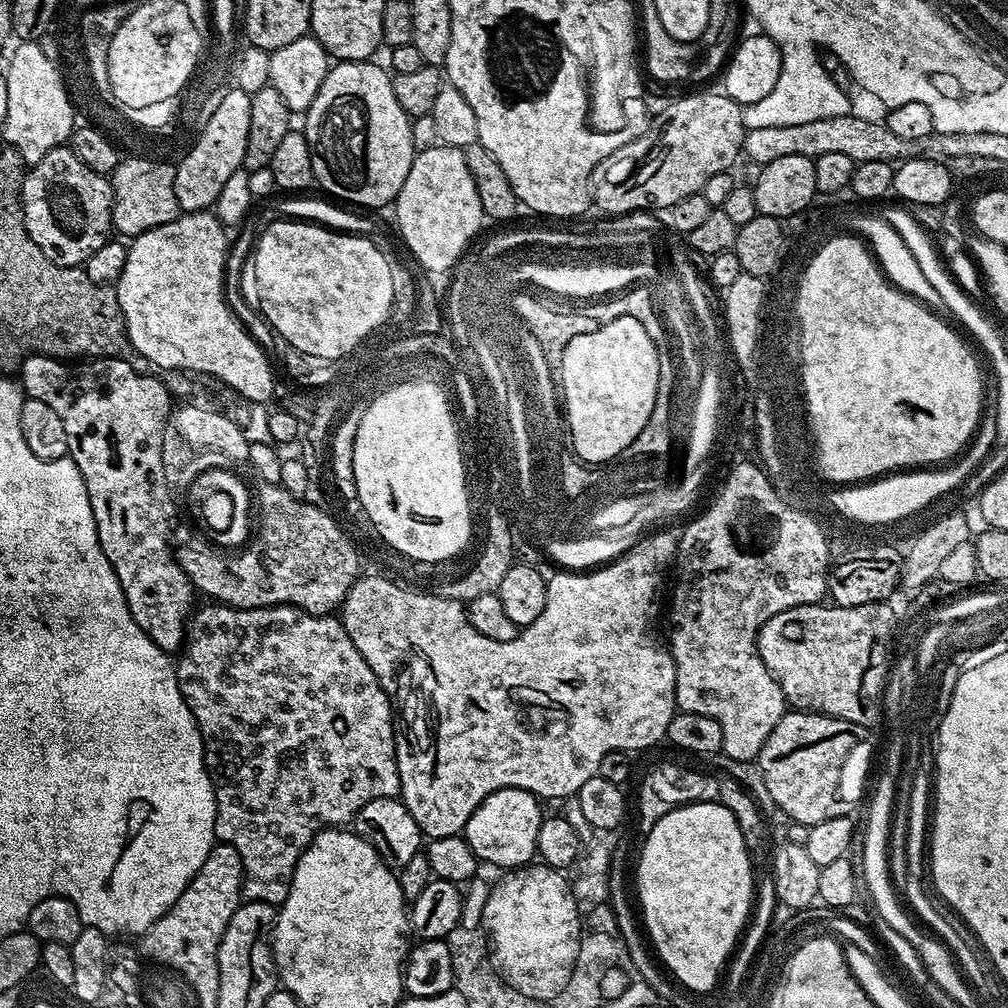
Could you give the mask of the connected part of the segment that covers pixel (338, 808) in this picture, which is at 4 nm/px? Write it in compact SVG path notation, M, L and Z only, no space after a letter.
M219 602L209 603L209 608L200 608L191 613L186 624L186 639L182 651L175 661L178 686L186 706L194 714L204 743L204 764L212 775L212 785L216 791L216 838L219 843L232 844L242 858L244 879L242 896L245 901L257 900L267 904L281 905L286 902L292 875L296 869L296 859L306 850L306 846L323 829L344 826L358 815L368 802L375 799L399 797L400 779L396 765L396 725L394 704L388 691L380 685L380 679L372 667L358 654L358 646L346 634L343 619L335 615L316 616L304 612L291 604L276 604L272 608L229 608Z

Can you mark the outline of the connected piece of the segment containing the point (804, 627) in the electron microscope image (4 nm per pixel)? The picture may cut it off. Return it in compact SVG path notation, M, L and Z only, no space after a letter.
M831 602L803 604L790 610L782 610L762 626L758 634L756 649L760 652L766 670L778 682L785 701L801 712L821 712L824 716L842 718L856 724L858 706L858 684L860 674L866 666L870 642L874 636L882 636L882 630L889 630L898 617L891 603L867 604L866 606L838 606Z

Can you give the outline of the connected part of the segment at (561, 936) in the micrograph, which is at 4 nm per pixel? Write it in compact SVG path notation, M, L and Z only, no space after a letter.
M543 862L525 864L522 868L505 871L497 884L489 887L482 928L487 933L491 962L497 976L503 974L517 987L532 994L548 994L561 980L570 966L574 954L574 909L572 902L578 897L568 885L563 871L549 868Z

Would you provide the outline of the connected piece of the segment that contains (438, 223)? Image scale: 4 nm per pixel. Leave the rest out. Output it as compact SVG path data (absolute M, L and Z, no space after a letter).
M437 146L417 152L410 174L406 174L406 182L402 182L402 190L396 195L395 208L396 224L405 246L424 267L421 269L432 274L442 274L445 270L443 263L451 263L452 256L458 253L462 236L479 233L476 231L480 223L486 220L482 202L478 202L474 178L470 178L466 158L459 148Z

